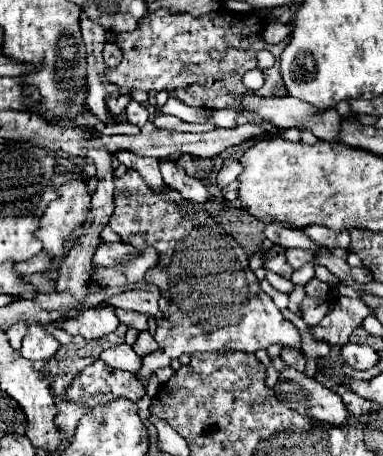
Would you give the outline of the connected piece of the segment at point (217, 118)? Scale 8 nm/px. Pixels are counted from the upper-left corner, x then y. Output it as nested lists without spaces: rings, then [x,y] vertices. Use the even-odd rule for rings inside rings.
[[[219,109],[211,113],[211,123],[215,127],[235,127],[237,125],[235,117],[237,117],[235,109]]]

